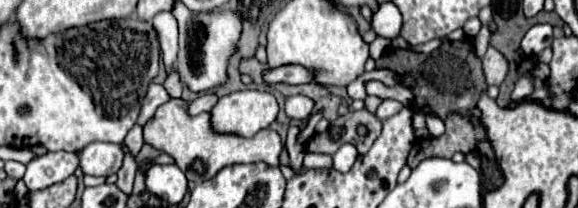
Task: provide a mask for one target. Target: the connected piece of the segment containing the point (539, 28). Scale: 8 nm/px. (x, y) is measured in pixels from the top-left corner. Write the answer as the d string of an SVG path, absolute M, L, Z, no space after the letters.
M533 25L521 43L521 49L527 55L537 55L541 53L545 47L551 47L553 41L553 27L551 25Z

